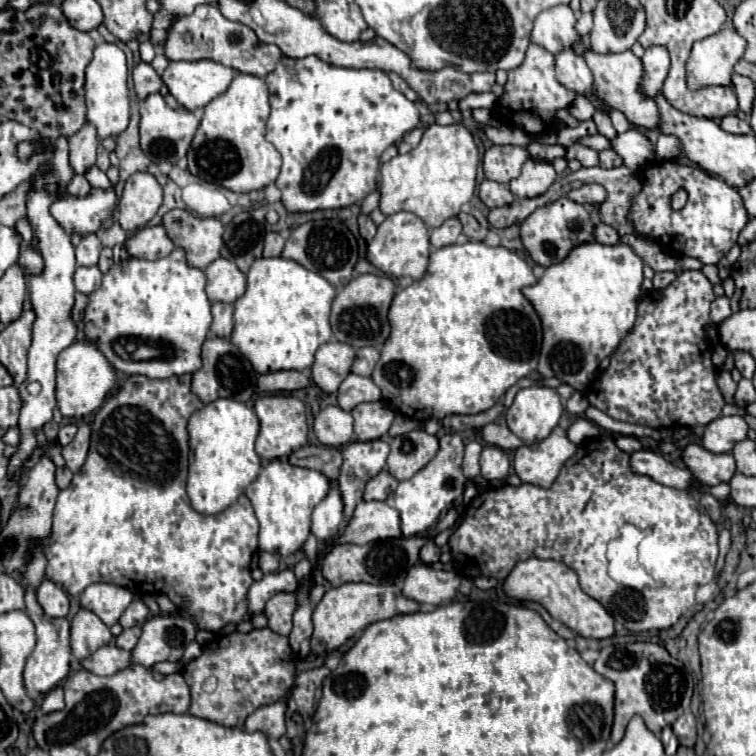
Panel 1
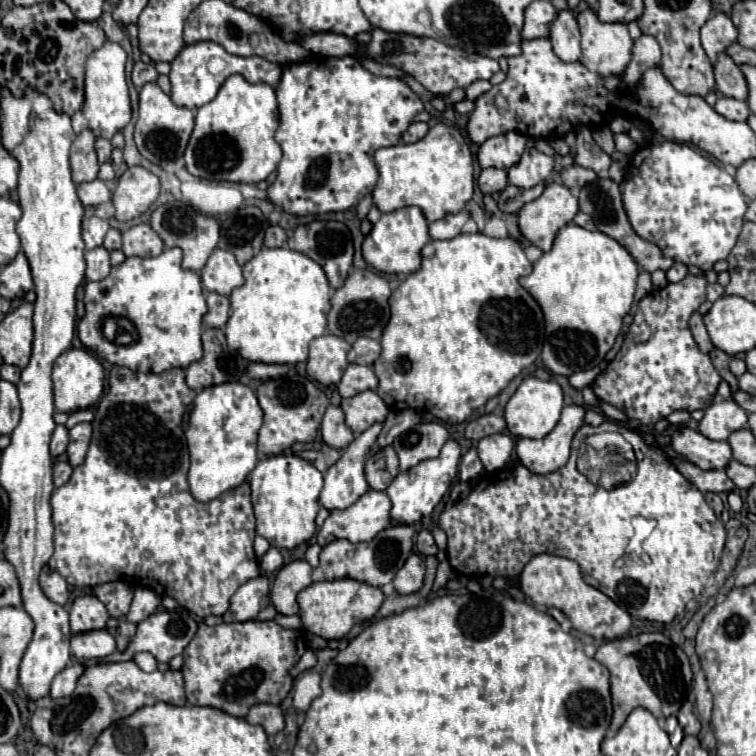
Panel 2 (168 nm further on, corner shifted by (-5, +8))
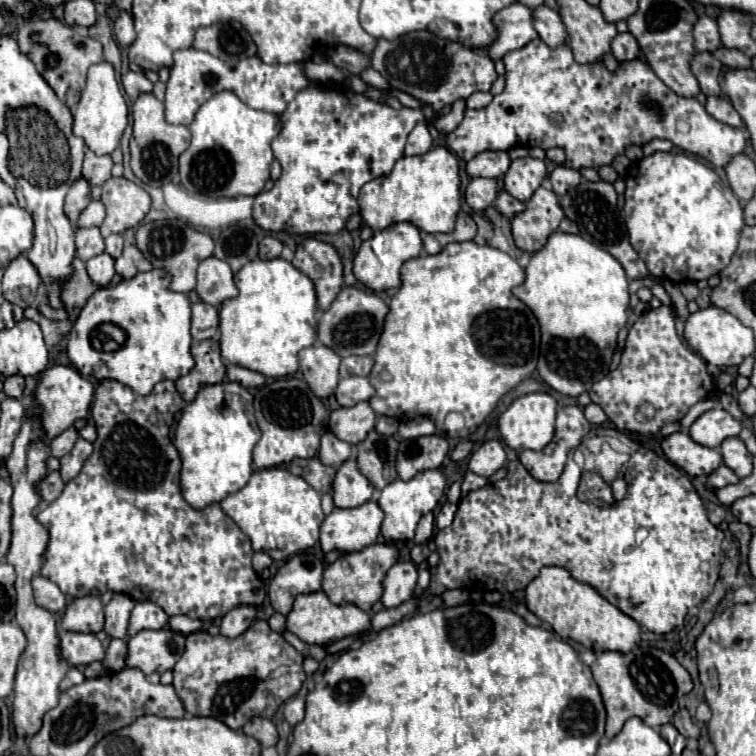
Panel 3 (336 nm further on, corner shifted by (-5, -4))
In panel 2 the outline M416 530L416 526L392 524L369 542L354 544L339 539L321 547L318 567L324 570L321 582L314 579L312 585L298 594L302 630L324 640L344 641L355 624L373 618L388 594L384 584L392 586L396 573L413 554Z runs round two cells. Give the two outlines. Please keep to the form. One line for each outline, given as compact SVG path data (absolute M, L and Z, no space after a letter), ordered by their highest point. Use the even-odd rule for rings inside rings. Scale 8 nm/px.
M392 524L391 528L385 528L369 542L354 544L344 539L334 540L321 547L318 570L324 570L321 576L326 580L353 578L377 588L386 588L384 584L390 587L396 573L413 554L416 530L416 526Z
M341 578L326 580L314 579L313 584L298 594L298 603L301 612L301 625L304 632L311 632L316 636L322 636L324 640L346 640L347 634L353 626L363 623L380 610L380 606L386 600L388 592L384 588L370 586L366 582L353 578Z

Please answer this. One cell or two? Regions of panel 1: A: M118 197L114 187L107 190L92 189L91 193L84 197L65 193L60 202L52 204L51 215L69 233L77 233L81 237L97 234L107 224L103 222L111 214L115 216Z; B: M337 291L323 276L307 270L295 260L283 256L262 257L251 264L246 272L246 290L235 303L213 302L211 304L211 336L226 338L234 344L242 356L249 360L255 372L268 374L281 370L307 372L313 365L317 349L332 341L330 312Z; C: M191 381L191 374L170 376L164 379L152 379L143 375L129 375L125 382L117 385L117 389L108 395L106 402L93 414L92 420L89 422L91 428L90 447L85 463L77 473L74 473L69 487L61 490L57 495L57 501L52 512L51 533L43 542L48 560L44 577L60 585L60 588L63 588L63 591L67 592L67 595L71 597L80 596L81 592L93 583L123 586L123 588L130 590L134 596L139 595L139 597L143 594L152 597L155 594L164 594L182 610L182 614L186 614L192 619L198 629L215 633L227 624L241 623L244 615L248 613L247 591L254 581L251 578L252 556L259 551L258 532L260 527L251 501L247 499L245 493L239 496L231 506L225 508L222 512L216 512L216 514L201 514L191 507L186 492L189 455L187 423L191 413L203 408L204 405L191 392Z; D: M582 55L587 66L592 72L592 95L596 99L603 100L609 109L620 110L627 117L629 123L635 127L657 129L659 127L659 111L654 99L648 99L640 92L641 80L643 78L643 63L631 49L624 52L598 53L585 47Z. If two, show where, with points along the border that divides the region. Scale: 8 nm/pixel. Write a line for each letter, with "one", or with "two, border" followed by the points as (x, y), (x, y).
A: one
B: two, border (234, 303), (232, 312), (233, 322), (228, 339)
C: one
D: one

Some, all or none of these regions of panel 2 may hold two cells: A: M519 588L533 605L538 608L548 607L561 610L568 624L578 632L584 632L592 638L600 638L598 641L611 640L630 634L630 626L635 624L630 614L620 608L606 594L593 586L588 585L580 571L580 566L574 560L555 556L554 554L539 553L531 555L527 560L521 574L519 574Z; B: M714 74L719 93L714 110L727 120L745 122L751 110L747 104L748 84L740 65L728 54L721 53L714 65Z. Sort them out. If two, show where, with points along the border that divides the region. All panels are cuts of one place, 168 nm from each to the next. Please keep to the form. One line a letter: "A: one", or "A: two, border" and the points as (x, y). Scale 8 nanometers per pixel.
A: one
B: two, border (719, 95), (723, 94), (746, 101)

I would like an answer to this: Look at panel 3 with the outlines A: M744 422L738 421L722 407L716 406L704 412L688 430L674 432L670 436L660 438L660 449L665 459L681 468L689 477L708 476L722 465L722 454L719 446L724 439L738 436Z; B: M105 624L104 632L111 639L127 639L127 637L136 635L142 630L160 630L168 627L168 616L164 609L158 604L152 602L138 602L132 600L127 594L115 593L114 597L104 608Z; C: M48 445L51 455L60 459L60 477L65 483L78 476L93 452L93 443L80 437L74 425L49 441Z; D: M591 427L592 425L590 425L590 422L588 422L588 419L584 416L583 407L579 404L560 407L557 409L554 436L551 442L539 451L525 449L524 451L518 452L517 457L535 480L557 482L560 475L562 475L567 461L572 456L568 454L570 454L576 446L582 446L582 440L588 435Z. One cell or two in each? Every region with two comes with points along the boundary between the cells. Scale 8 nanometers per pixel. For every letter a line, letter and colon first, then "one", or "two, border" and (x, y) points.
A: two, border (686, 430), (696, 442), (708, 447), (718, 448)
B: two, border (135, 603), (129, 613), (126, 630), (127, 636)
C: two, border (80, 437), (70, 449), (59, 458)
D: one

